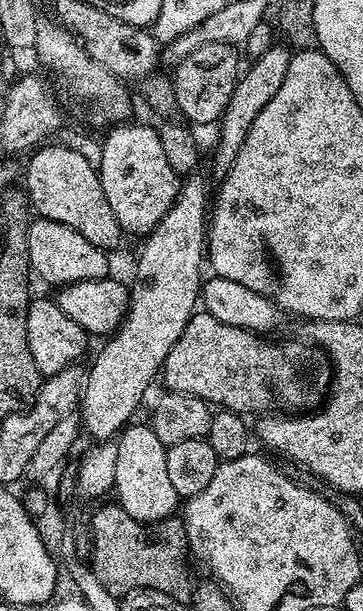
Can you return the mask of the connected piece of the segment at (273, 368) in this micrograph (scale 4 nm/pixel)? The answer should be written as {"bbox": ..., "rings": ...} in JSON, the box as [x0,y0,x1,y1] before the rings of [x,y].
{"bbox":[163,311,334,414],"rings":[[[197,311],[164,360],[163,388],[173,393],[189,393],[213,407],[231,409],[238,414],[243,414],[244,409],[259,407],[264,397],[264,385],[269,385],[276,392],[285,410],[315,411],[321,408],[332,388],[334,376],[328,354],[303,340],[284,341],[281,345],[264,340],[268,339],[259,333],[230,327],[230,323],[214,319],[214,315]]]}

